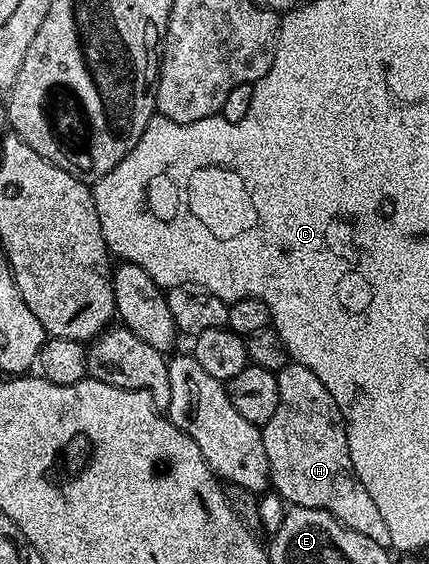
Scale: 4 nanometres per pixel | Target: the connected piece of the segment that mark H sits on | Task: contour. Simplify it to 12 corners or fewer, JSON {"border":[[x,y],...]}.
{"border":[[293,361],[262,427],[271,489],[391,547],[326,384]]}

